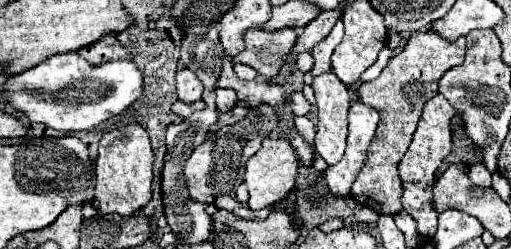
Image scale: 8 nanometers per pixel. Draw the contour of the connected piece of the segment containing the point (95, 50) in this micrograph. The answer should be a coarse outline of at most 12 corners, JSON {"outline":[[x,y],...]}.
{"outline":[[113,34],[83,46],[77,54],[93,66],[131,60]]}

